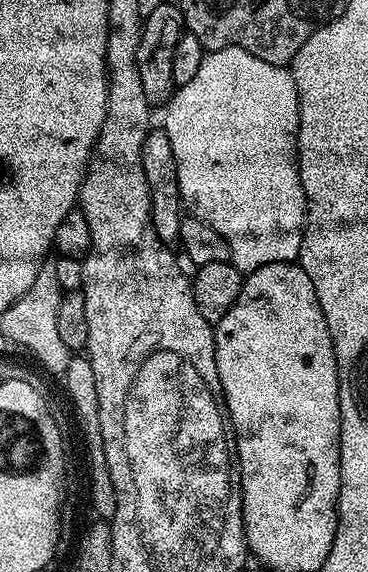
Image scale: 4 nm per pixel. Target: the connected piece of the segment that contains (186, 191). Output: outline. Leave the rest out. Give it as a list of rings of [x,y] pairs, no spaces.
[[[230,46],[229,48],[212,50],[204,53],[201,68],[197,68],[193,80],[189,80],[189,84],[178,87],[172,93],[165,109],[167,109],[167,115],[161,122],[161,129],[169,136],[169,144],[173,144],[173,160],[177,160],[177,180],[181,188],[183,205],[189,211],[190,217],[209,224],[209,228],[214,228],[217,232],[221,232],[221,236],[225,236],[225,244],[229,244],[229,252],[231,253],[230,262],[244,276],[252,274],[257,268],[265,268],[265,264],[296,261],[299,257],[299,249],[302,247],[303,230],[307,221],[307,198],[299,175],[298,128],[300,108],[297,84],[293,80],[290,69],[287,66],[269,64],[265,60],[245,52],[245,48]]]

